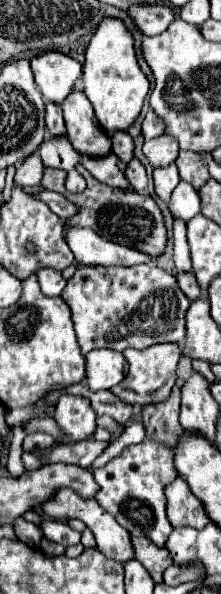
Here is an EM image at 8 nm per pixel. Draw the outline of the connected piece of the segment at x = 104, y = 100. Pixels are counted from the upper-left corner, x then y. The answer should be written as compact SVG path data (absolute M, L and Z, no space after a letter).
M103 18L93 34L83 64L83 92L95 108L101 128L109 134L127 130L141 112L143 100L149 92L149 80L137 64L135 40L131 30L119 18Z

